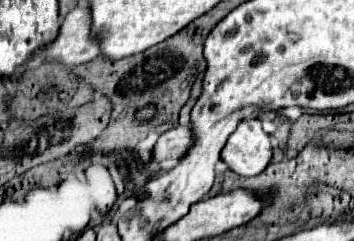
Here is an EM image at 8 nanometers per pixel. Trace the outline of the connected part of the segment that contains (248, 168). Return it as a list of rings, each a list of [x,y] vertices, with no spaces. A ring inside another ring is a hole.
[[[246,119],[236,127],[236,133],[228,137],[222,149],[222,161],[230,171],[242,177],[260,175],[272,159],[272,141],[264,133],[258,119]]]

